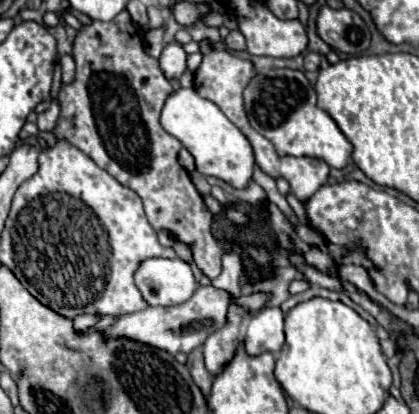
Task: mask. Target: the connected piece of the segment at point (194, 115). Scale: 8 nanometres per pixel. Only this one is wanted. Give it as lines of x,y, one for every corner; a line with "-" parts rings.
179,88
169,94
161,112
161,126
171,136
177,136
177,140
193,154
197,170
203,176
221,178
235,188
245,188
251,182
255,168
251,144
217,104
201,98
193,88

